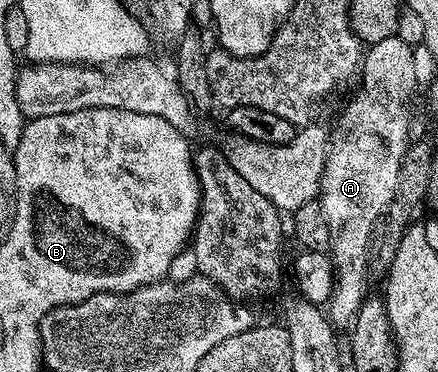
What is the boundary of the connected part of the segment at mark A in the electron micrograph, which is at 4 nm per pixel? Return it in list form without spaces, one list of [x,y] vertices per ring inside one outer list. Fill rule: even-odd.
[[[398,35],[370,44],[361,64],[363,88],[329,131],[317,201],[325,213],[325,225],[329,225],[329,254],[335,267],[335,288],[325,304],[325,314],[339,329],[354,324],[355,314],[365,301],[363,289],[369,284],[368,255],[375,226],[399,188],[401,161],[411,131],[411,115],[403,102],[417,90],[414,51],[414,46],[401,41]]]

